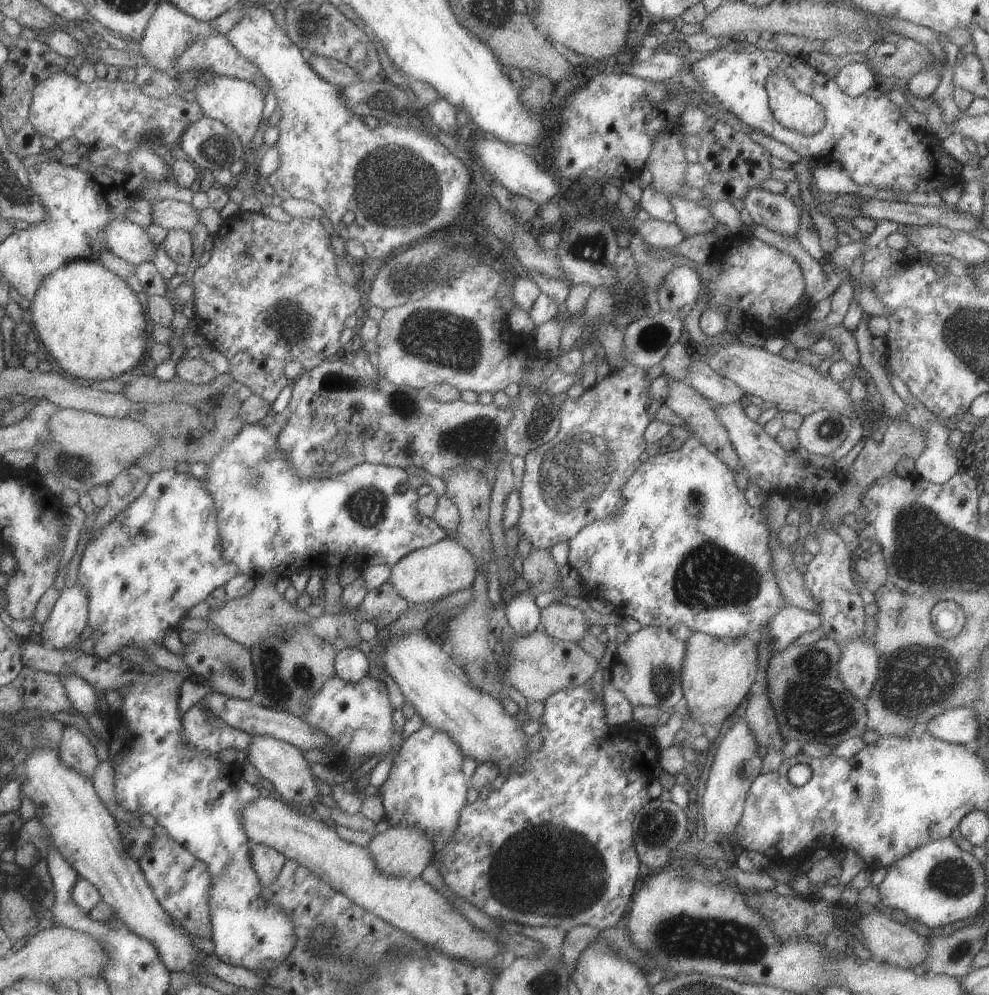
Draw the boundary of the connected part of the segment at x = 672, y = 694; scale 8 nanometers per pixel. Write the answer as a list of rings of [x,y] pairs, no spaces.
[[[641,628],[631,634],[625,644],[615,646],[613,662],[611,662],[611,682],[613,688],[623,692],[625,700],[635,706],[655,706],[665,710],[665,714],[673,712],[683,700],[681,686],[681,670],[687,652],[687,642],[677,640],[665,628]]]

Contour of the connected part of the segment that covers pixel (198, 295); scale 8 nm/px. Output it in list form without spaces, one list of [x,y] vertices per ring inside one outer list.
[[[235,212],[223,218],[213,236],[209,262],[193,272],[189,284],[195,300],[193,320],[197,336],[203,336],[213,352],[225,356],[229,374],[235,382],[247,386],[249,392],[261,396],[269,404],[275,402],[287,384],[283,366],[297,362],[301,364],[301,370],[307,372],[325,360],[331,360],[341,348],[339,336],[345,330],[345,318],[359,314],[363,304],[359,288],[353,288],[335,276],[335,254],[329,246],[329,232],[323,230],[317,218],[273,222],[261,212]]]

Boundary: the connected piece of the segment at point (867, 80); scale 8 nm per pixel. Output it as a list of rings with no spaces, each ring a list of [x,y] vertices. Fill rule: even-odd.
[[[847,64],[847,66],[837,70],[835,86],[839,86],[839,90],[845,96],[857,98],[865,90],[875,86],[875,78],[873,78],[873,74],[869,72],[869,68],[865,64]]]

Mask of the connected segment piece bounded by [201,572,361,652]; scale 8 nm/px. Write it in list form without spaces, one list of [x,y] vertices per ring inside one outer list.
[[[279,572],[275,574],[265,574],[263,578],[259,578],[255,582],[255,588],[251,590],[249,596],[245,598],[237,598],[237,600],[225,600],[225,604],[219,608],[219,610],[207,610],[207,616],[201,618],[207,626],[219,630],[225,638],[229,638],[231,642],[237,642],[237,644],[243,644],[245,648],[251,650],[253,644],[257,644],[261,638],[269,636],[269,632],[287,632],[289,626],[293,624],[307,624],[311,622],[311,632],[319,638],[323,638],[335,652],[341,652],[345,648],[357,648],[361,644],[355,628],[359,626],[359,620],[355,620],[353,616],[349,614],[337,614],[337,616],[331,616],[331,614],[323,614],[319,618],[309,618],[305,612],[297,610],[297,608],[291,608],[283,596],[279,596],[275,592],[275,584],[279,580]]]

